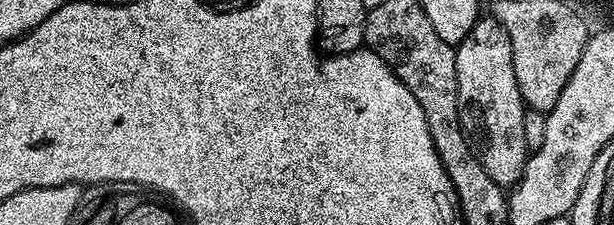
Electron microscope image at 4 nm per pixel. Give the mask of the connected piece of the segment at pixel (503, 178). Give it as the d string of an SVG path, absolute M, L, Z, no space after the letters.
M481 17L455 47L457 101L463 134L479 163L497 186L510 189L527 164L525 104L513 73L513 45L509 33L494 17Z

